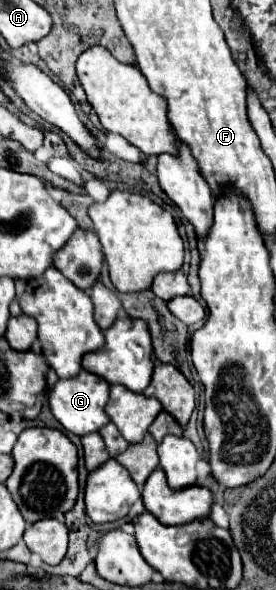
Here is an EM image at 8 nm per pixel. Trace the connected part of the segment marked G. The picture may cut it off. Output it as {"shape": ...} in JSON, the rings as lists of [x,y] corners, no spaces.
{"shape":[[[85,369],[79,371],[79,375],[71,379],[59,379],[55,387],[49,393],[49,407],[53,417],[69,431],[75,435],[87,435],[93,431],[99,431],[109,423],[109,417],[105,413],[105,403],[109,399],[109,383],[101,379],[99,375],[87,373]]]}

